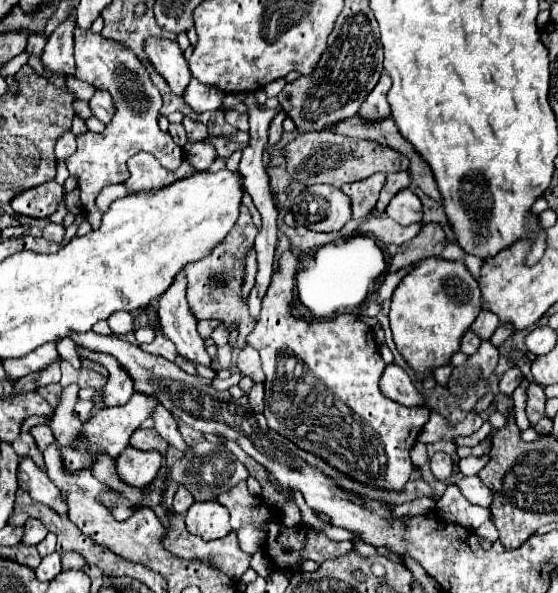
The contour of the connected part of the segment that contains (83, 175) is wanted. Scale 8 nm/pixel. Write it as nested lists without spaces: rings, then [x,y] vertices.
[[[76,27],[76,77],[90,85],[98,85],[100,89],[110,91],[116,105],[116,115],[112,123],[101,133],[88,131],[80,135],[76,153],[64,161],[70,175],[78,177],[82,211],[86,213],[86,219],[92,225],[92,229],[96,229],[102,219],[102,211],[96,207],[96,197],[102,191],[102,187],[124,183],[128,179],[126,161],[132,155],[140,151],[152,153],[162,167],[175,171],[182,163],[182,149],[172,141],[170,133],[160,131],[158,111],[162,107],[162,97],[158,89],[154,89],[146,67],[136,59],[136,55],[130,49],[122,49],[118,43],[106,41],[90,29],[82,31]]]

